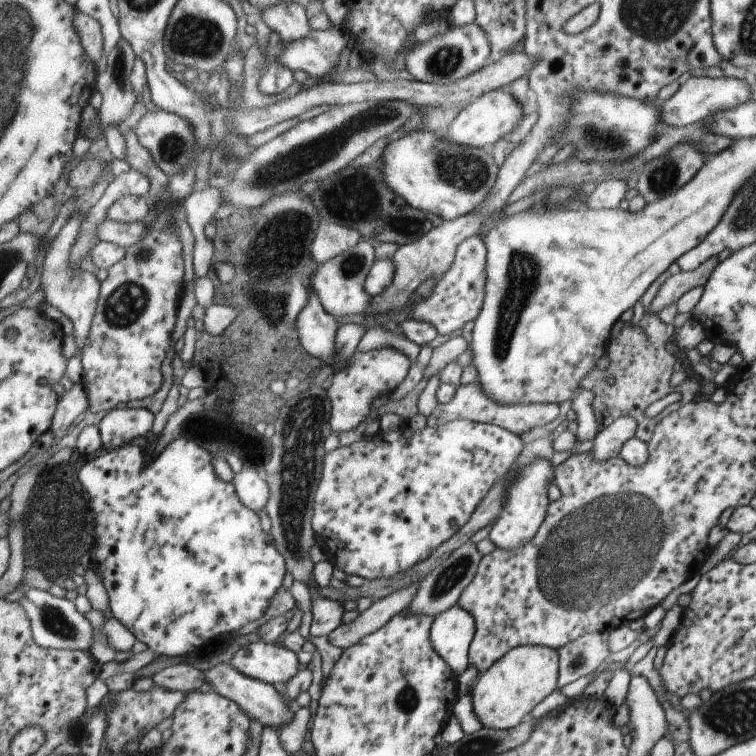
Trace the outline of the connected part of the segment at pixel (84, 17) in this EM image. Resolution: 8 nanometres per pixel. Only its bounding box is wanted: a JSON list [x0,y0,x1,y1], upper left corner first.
[73,11,104,64]

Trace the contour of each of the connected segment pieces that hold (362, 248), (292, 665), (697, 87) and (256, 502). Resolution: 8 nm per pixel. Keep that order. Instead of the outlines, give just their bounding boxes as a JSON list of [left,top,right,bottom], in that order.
[[310,239,375,319],[231,640,303,688],[660,78,752,127],[232,469,269,514]]

